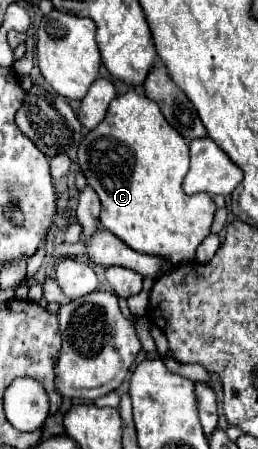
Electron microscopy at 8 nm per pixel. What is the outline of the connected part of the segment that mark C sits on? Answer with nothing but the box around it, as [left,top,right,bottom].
[78,92,216,266]

